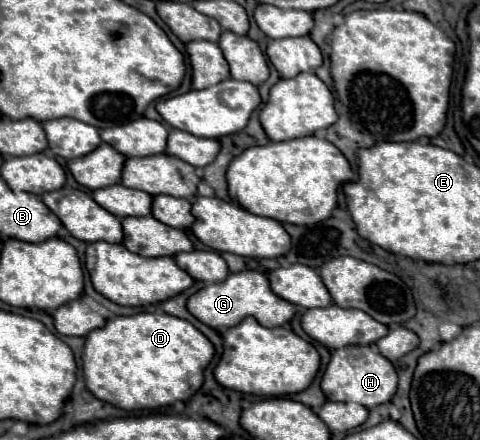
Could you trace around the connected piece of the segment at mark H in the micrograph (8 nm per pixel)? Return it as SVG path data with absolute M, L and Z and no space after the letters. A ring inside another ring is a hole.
M348 345L332 351L320 387L328 401L354 401L364 405L366 409L372 409L392 399L398 389L398 375L394 365L386 357L382 357L372 345Z

